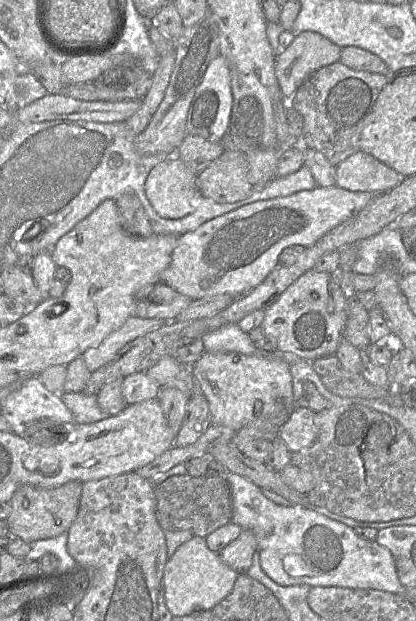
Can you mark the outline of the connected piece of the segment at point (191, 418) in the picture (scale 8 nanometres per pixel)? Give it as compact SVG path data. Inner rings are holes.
M199 391L187 402L184 419L174 446L185 447L196 442L211 425L208 401Z

